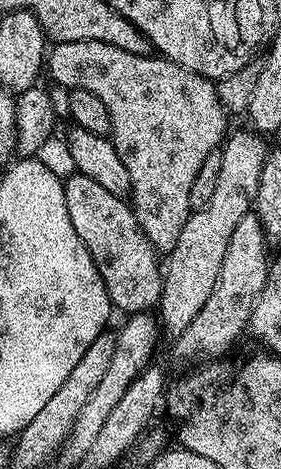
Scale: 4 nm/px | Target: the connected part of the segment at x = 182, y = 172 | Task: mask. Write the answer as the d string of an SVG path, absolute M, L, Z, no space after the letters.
M97 41L53 44L46 57L46 69L47 72L56 73L57 83L64 85L65 90L85 89L102 99L110 117L110 140L129 175L127 188L130 190L130 208L139 232L153 250L161 249L164 255L171 253L190 216L190 187L194 187L194 179L198 179L202 163L206 163L208 156L223 146L230 129L230 117L220 101L217 82L175 65L173 61L122 51L122 47Z

